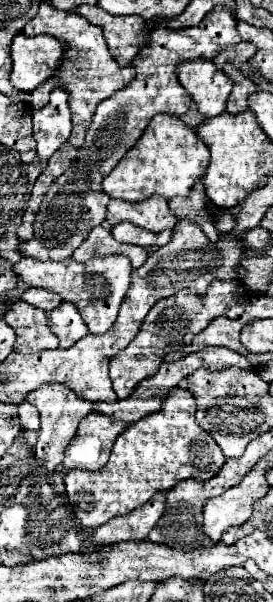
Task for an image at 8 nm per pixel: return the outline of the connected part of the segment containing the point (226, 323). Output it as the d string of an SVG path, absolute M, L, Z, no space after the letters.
M216 318L210 322L210 326L204 332L200 332L194 338L194 344L197 344L196 338L202 338L205 342L204 346L224 346L240 352L240 348L244 348L238 340L242 326L244 326L244 320Z

